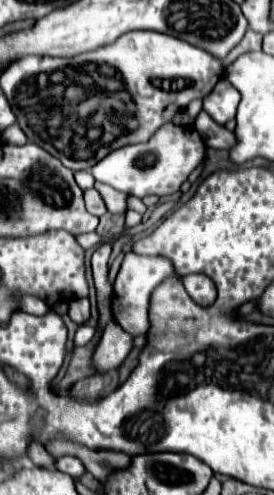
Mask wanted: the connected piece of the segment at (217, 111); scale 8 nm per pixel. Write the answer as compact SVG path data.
M221 79L215 89L203 99L203 109L217 121L217 123L227 123L229 119L235 119L235 111L239 105L239 91L227 81Z

